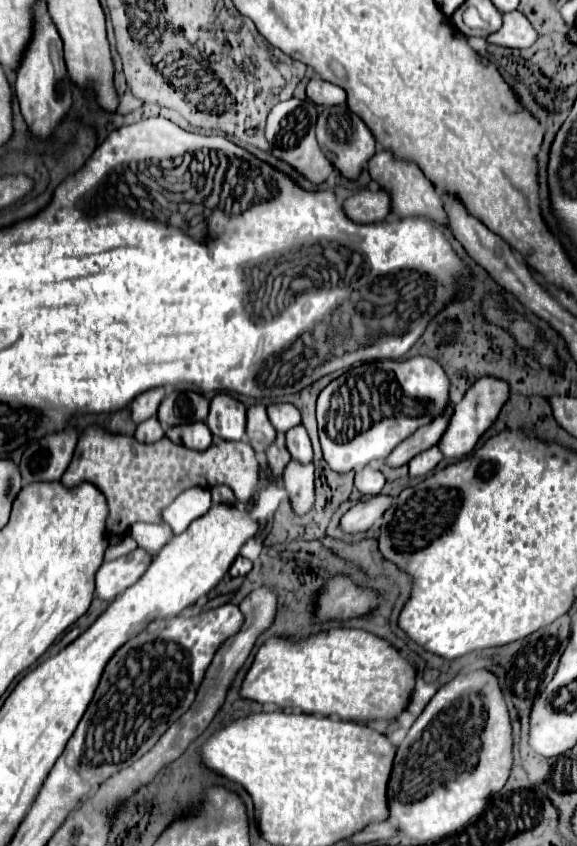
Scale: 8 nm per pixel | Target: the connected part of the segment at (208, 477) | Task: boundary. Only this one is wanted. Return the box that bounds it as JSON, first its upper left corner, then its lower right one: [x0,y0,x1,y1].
[62,428,258,538]

